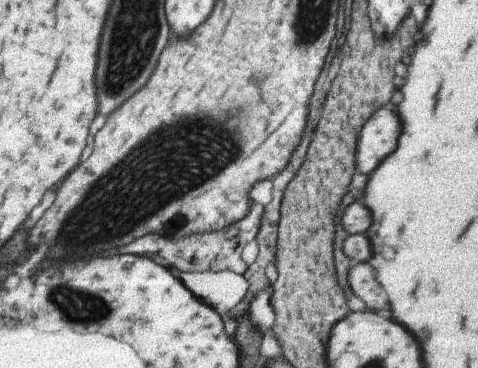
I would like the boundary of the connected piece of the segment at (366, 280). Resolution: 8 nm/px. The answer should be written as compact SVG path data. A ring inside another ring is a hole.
M362 262L352 265L348 274L348 283L350 283L351 291L354 291L364 301L368 310L382 311L388 307L388 299L380 283L374 277L369 263Z

